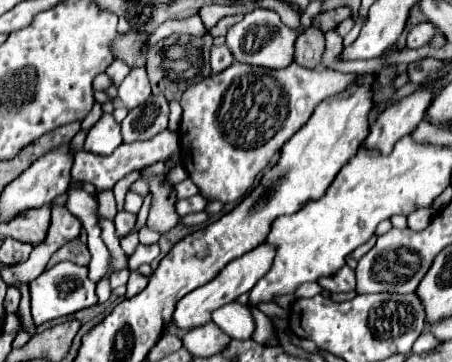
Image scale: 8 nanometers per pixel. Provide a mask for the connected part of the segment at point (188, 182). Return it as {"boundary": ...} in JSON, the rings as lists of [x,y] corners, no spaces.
{"boundary":[[[184,179],[174,189],[176,189],[176,195],[200,195],[200,189],[192,183],[192,179]]]}

